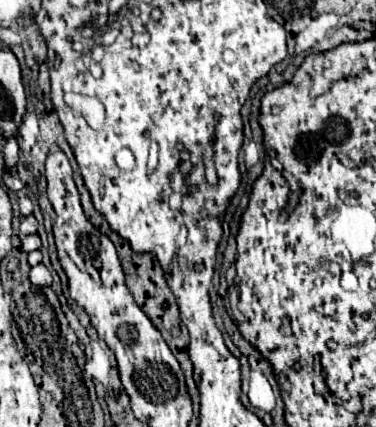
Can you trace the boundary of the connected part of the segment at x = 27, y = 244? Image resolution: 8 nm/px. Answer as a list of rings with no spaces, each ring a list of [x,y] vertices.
[[[20,234],[20,242],[22,242],[22,250],[24,252],[32,252],[32,250],[40,250],[40,236],[38,234]]]

